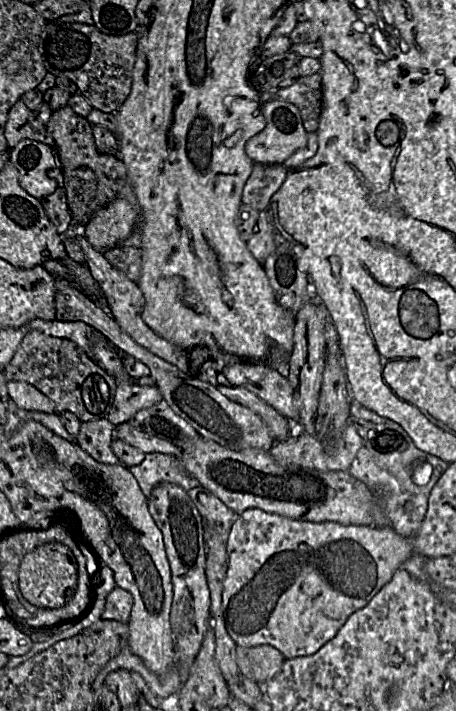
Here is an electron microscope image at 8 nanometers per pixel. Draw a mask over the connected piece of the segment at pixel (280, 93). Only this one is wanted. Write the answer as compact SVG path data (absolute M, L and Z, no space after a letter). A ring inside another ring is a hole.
M321 72L300 76L293 85L278 89L275 97L294 104L300 111L305 131L317 133L322 112Z

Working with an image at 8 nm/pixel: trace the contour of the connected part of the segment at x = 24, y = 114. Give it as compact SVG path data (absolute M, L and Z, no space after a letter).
M20 99L8 113L4 133L10 149L24 139L36 140L55 149L55 142L47 131L47 125L41 123L35 112Z

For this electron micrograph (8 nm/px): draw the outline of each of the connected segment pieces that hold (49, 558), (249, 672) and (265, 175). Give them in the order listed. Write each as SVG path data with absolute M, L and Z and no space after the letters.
M62 543L41 545L26 554L19 568L19 590L32 606L58 609L74 596L78 584L78 563L72 551Z
M268 644L237 647L239 673L261 686L275 676L285 659L278 649Z
M254 163L241 201L258 211L269 208L271 197L283 184L288 169L283 164Z

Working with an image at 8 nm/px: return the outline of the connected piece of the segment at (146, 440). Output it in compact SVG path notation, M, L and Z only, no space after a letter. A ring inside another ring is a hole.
M129 423L115 426L114 438L120 439L144 453L159 452L176 458L181 455L181 449L178 447L149 433L142 432Z

